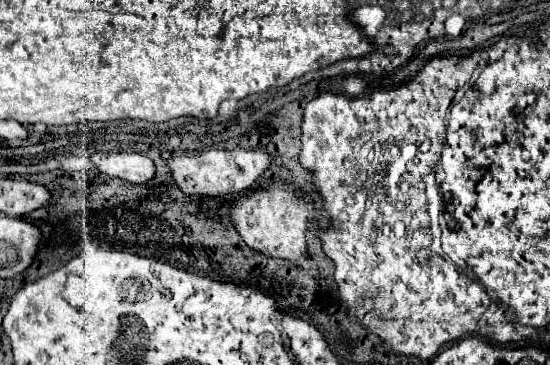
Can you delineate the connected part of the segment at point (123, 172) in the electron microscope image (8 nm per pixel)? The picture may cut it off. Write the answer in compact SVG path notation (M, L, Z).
M100 153L92 161L102 173L130 183L146 183L154 177L154 163L140 153Z

